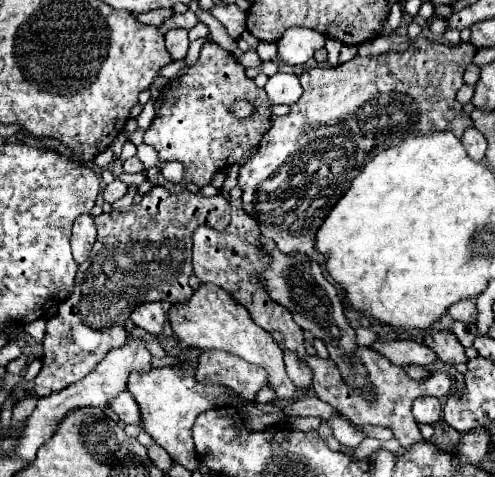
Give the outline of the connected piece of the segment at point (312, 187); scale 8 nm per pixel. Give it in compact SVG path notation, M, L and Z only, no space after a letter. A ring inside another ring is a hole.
M418 38L414 42L410 42L410 46L404 50L404 52L392 52L392 54L382 54L382 56L374 56L374 58L364 58L364 56L356 56L352 58L350 62L346 64L338 64L334 68L308 68L302 72L300 76L300 84L304 88L304 94L302 98L292 104L290 108L290 114L288 116L280 116L280 118L274 118L274 126L270 128L270 132L264 136L264 140L260 142L260 148L258 152L240 166L240 172L238 172L238 186L242 188L242 204L244 204L244 212L248 216L252 216L258 224L260 224L260 232L262 236L266 238L272 238L278 248L282 252L294 252L298 250L300 254L306 254L306 256L312 256L312 260L318 260L320 264L326 262L324 256L320 256L316 250L314 250L314 236L316 236L316 230L322 226L324 218L328 216L330 208L346 194L350 182L356 178L354 174L366 164L368 158L374 156L374 150L382 150L386 146L392 146L392 144L400 144L400 140L406 140L408 136L414 136L414 134L430 134L430 132L436 132L436 130L446 130L446 132L452 132L456 138L462 138L464 130L466 128L472 128L472 120L468 114L464 114L462 106L456 102L456 92L462 88L462 74L464 74L464 68L468 62L472 62L476 50L472 48L472 44L456 44L456 46L450 46L450 44L440 44L440 42L434 42L434 40L428 40L428 38Z

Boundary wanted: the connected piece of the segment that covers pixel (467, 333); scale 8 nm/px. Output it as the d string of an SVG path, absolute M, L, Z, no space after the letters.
M454 322L454 334L456 338L460 340L460 344L464 348L470 348L474 338L476 338L476 324L460 324L460 322Z

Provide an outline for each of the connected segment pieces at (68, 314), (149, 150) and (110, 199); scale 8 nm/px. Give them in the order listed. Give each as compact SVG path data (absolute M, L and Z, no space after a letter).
M154 186L148 194L142 196L140 204L132 204L128 210L112 210L102 212L94 218L98 236L92 246L92 252L84 264L78 266L74 292L68 296L60 306L56 316L46 322L46 336L44 336L44 366L40 374L24 384L26 396L44 398L52 392L68 388L70 384L82 380L88 372L96 368L96 364L116 346L122 346L128 338L124 330L124 322L128 320L130 312L142 302L184 302L192 296L192 288L188 278L192 274L192 232L200 224L208 224L212 228L226 228L230 224L230 202L222 196L202 196L184 192L168 192L164 186Z
M142 143L137 146L137 154L136 156L144 165L143 171L146 172L152 167L159 167L160 160L158 158L157 152L150 145Z
M116 178L112 184L104 186L102 196L104 196L104 200L106 200L108 204L114 204L114 202L116 202L116 200L120 200L126 192L128 192L128 186Z

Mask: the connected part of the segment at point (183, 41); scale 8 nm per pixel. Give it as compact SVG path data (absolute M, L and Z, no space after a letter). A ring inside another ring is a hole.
M172 30L166 34L166 48L170 48L170 58L172 62L178 62L178 60L184 60L186 58L186 52L188 52L188 32L186 30Z

